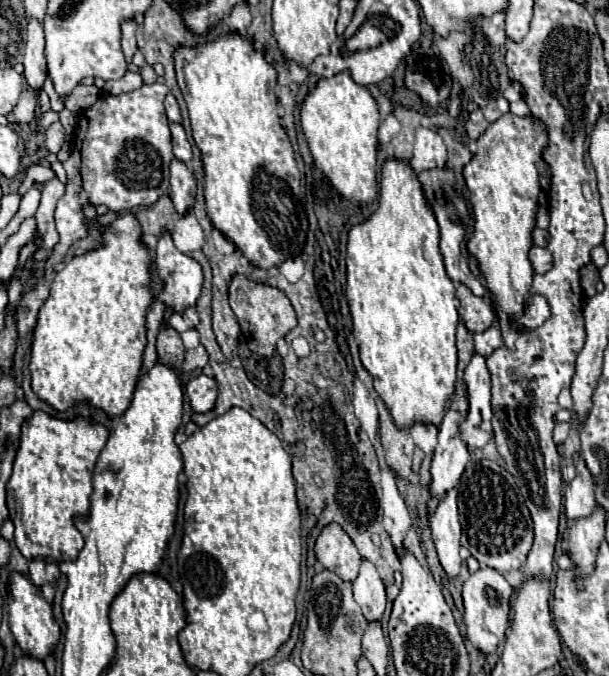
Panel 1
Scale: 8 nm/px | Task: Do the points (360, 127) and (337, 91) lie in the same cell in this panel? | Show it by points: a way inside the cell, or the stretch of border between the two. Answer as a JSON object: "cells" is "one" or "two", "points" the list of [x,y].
{"cells":"one","points":[[361,126]]}

